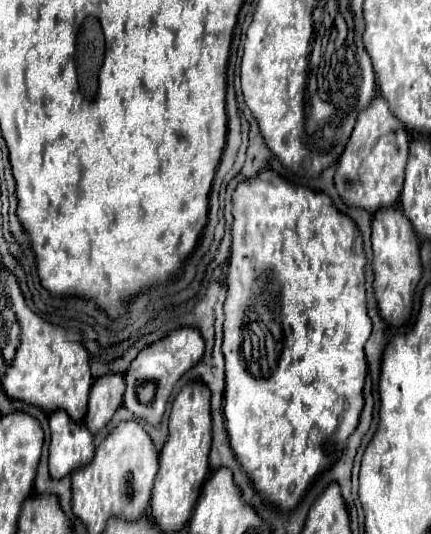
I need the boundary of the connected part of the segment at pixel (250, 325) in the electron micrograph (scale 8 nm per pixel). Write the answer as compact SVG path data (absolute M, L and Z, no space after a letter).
M262 170L254 178L238 184L234 190L234 224L232 224L232 256L228 264L228 298L224 302L224 344L226 356L226 386L224 386L224 418L228 426L230 446L242 464L242 470L250 476L254 488L266 504L274 504L280 510L294 510L306 494L312 480L336 464L346 448L346 440L356 430L364 408L364 380L366 380L366 356L364 344L372 330L372 320L366 314L366 290L364 290L364 264L366 254L362 250L362 234L358 226L342 212L338 212L332 200L306 186L296 185L272 170Z

